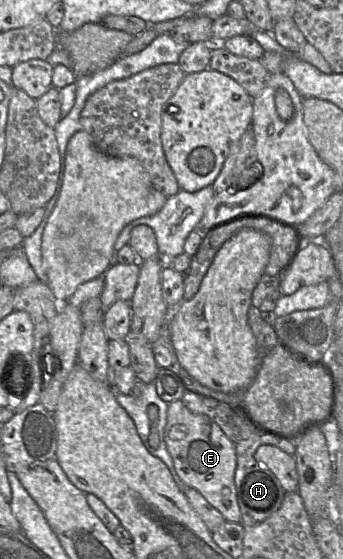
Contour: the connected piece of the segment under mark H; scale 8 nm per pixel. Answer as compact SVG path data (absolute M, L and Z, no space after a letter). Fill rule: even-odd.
M260 434L235 444L237 465L234 481L241 512L240 524L244 528L256 526L274 514L280 508L285 494L276 476L264 464L255 459L257 449L261 446L274 446L294 456L295 445L295 438L290 439L271 434Z

